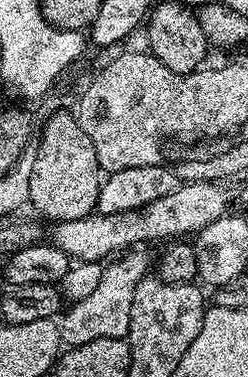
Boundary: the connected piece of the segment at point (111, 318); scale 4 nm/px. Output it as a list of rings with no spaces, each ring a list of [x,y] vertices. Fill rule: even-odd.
[[[131,249],[111,261],[116,263],[108,262],[103,268],[97,289],[93,289],[89,297],[74,300],[62,312],[59,337],[68,348],[88,344],[89,341],[101,338],[126,340],[129,333],[129,309],[133,309],[133,293],[137,293],[137,285],[149,275],[147,259],[141,252],[139,249]]]

